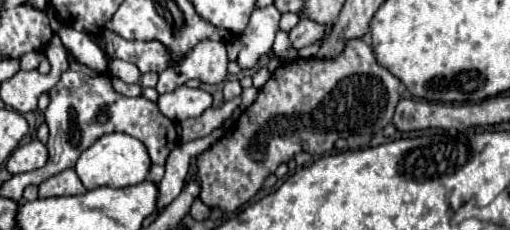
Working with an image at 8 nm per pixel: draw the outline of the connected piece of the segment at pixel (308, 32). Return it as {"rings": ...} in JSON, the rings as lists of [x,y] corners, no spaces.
{"rings":[[[301,17],[301,21],[289,31],[289,39],[295,49],[301,49],[301,47],[307,47],[307,45],[315,43],[317,39],[321,39],[323,31],[325,31],[325,25],[319,25],[307,17]]]}

